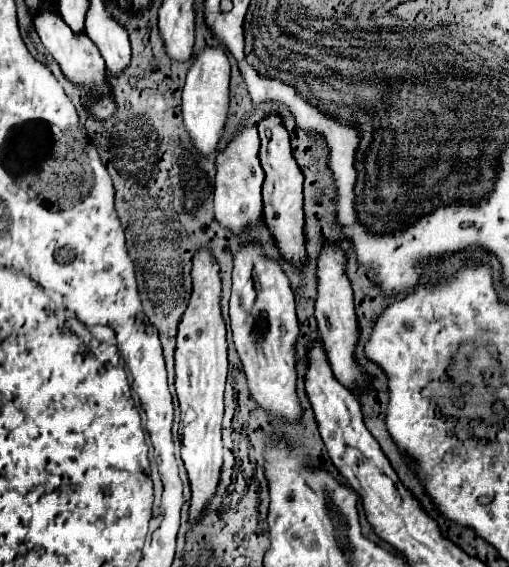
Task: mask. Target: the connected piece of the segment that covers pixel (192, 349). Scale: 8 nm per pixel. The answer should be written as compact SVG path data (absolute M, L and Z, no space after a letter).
M199 253L193 259L193 293L183 313L177 349L175 349L175 389L181 407L181 459L185 463L191 481L191 515L189 521L197 521L203 507L209 503L217 489L221 465L223 465L223 443L221 443L221 421L223 421L223 389L227 379L227 341L225 321L219 307L221 279L217 265L211 265L209 253Z

